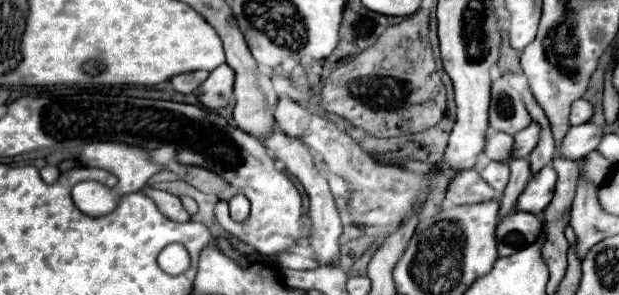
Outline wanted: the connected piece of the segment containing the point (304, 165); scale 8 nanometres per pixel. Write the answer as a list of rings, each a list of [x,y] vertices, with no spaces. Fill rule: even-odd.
[[[275,129],[275,133],[263,145],[269,147],[269,149],[273,149],[275,157],[285,163],[287,173],[291,173],[305,187],[305,193],[309,195],[309,213],[307,213],[309,219],[311,219],[309,247],[313,249],[313,255],[315,255],[317,263],[319,265],[337,265],[339,263],[339,235],[341,235],[343,227],[341,227],[339,211],[335,207],[335,199],[333,199],[333,195],[329,191],[327,179],[315,167],[313,153],[299,139],[291,139],[285,133],[281,133],[279,129]]]

